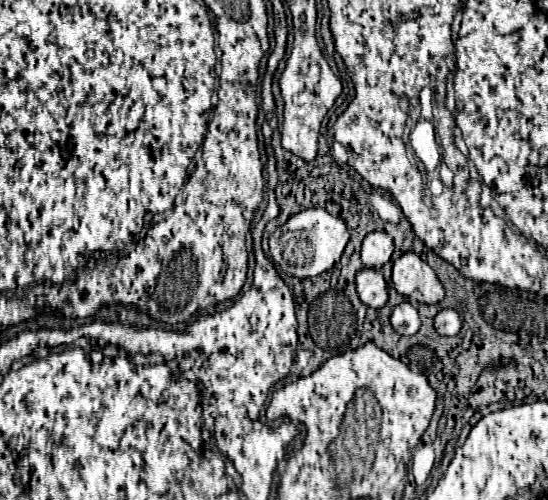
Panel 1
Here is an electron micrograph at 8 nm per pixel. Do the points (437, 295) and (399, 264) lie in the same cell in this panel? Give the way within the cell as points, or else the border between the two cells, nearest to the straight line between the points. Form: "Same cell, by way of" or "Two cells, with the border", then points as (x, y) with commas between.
Same cell, by way of (418, 280)

